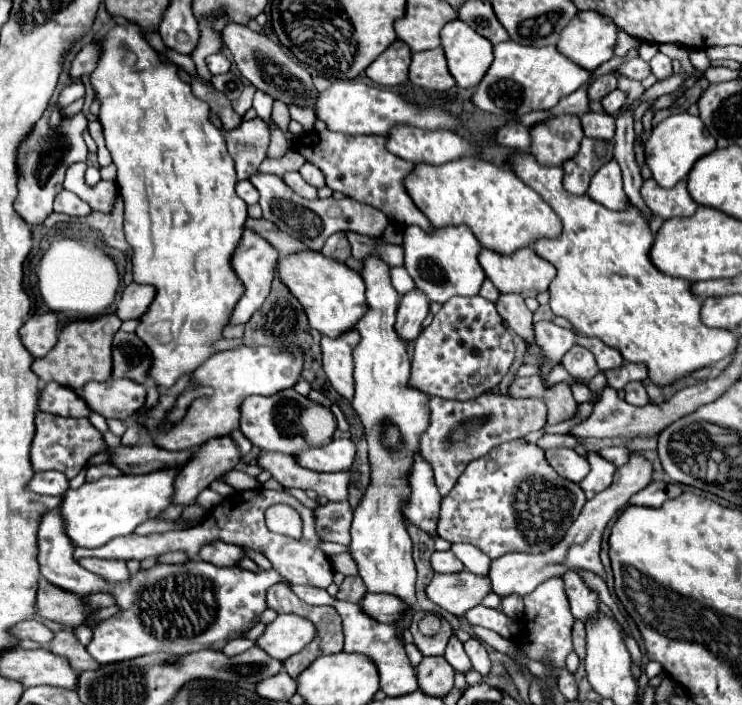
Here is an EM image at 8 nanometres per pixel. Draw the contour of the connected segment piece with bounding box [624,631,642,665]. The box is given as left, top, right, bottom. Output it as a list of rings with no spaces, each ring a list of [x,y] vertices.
[[[624,631],[624,642],[634,663],[641,665],[642,653],[636,640]]]

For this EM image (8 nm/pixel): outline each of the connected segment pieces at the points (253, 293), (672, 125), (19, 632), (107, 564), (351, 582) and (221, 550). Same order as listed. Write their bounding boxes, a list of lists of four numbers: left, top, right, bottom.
[[228,231,278,325],[646,113,716,189],[10,619,52,647],[84,557,130,581],[338,577,366,601],[198,541,244,567]]

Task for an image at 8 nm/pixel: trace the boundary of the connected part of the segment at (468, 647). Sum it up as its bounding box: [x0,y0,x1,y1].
[464,637,490,675]

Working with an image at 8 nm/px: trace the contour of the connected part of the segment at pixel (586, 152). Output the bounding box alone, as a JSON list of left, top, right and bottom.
[564,139,614,195]

